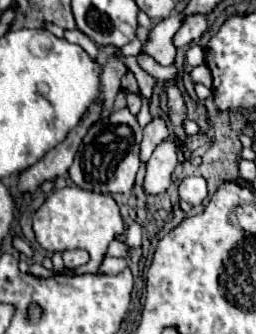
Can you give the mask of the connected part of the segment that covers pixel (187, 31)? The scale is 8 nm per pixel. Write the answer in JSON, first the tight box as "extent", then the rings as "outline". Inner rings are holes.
{"extent":[175,16,207,46],"outline":[[[189,16],[183,22],[183,28],[175,34],[175,46],[185,46],[189,42],[195,42],[203,36],[203,32],[207,30],[207,20],[205,16]]]}

